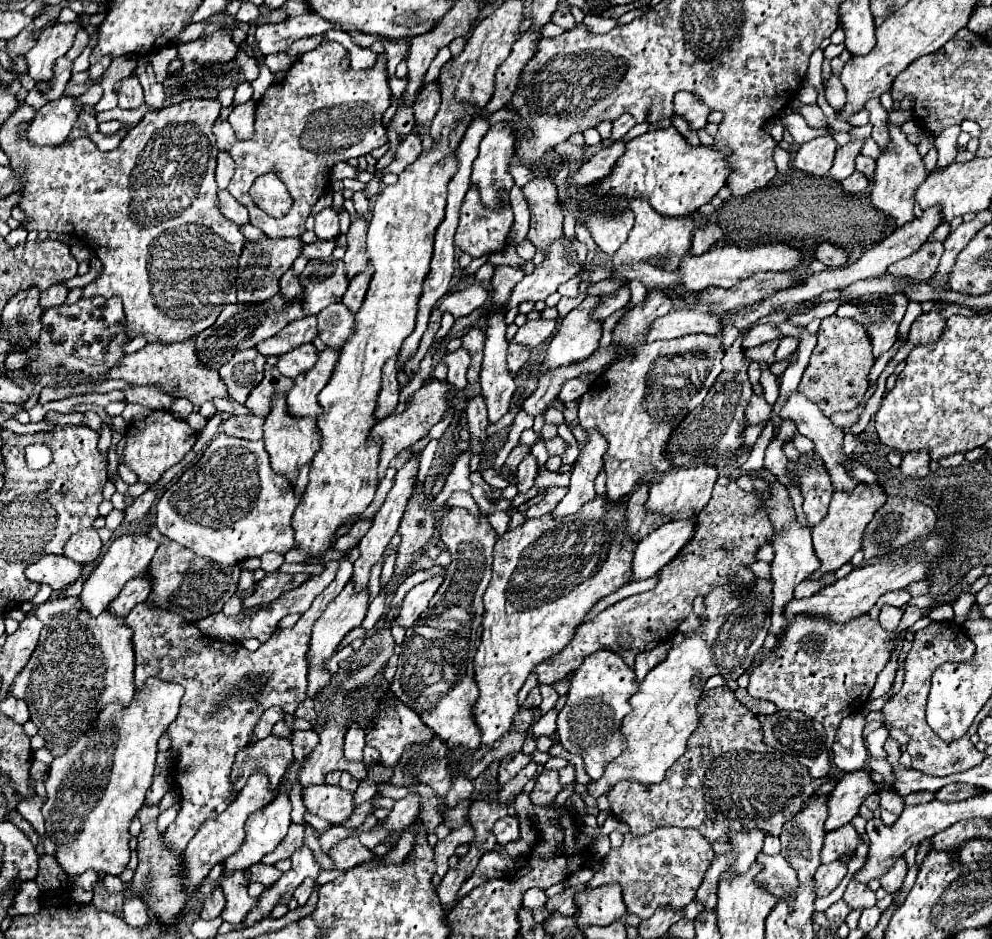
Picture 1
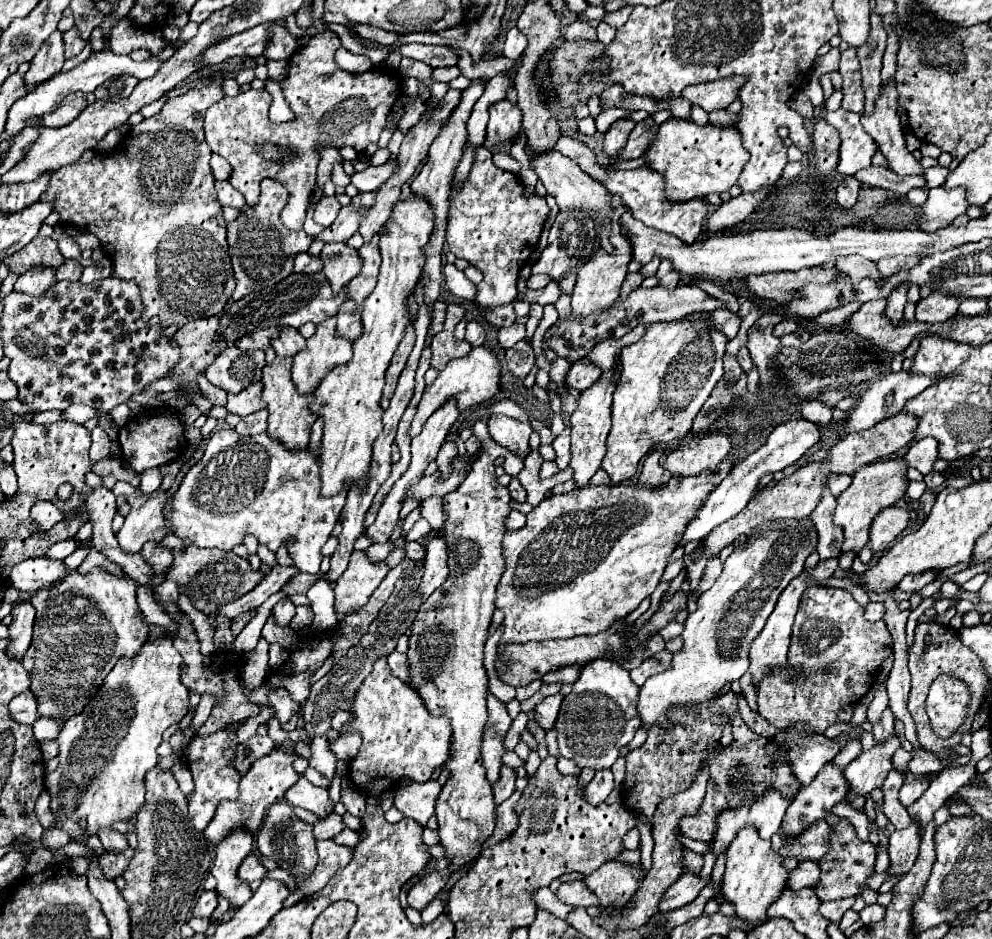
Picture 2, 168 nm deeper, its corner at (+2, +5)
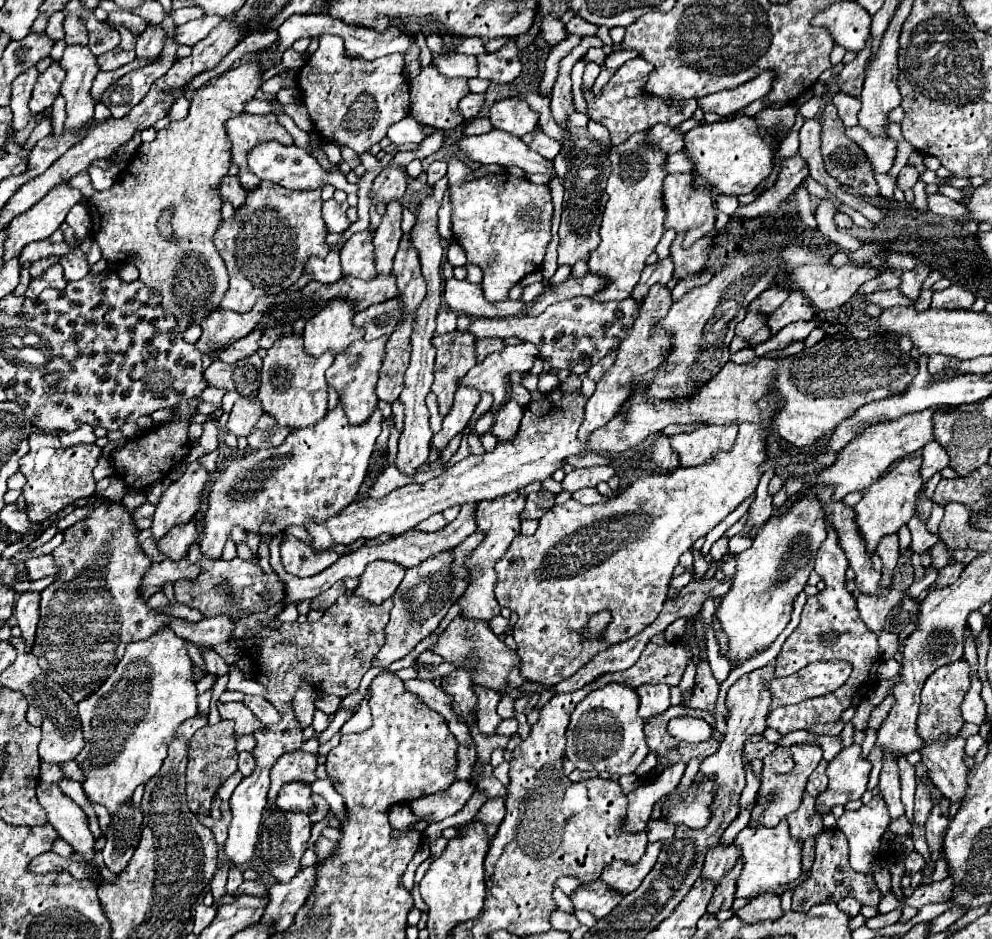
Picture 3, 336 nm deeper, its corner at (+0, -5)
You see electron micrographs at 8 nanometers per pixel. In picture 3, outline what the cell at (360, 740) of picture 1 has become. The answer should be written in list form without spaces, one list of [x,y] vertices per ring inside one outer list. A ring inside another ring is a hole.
[[[316,709],[313,717],[312,726],[317,733],[325,730],[330,724],[330,716],[323,711]]]

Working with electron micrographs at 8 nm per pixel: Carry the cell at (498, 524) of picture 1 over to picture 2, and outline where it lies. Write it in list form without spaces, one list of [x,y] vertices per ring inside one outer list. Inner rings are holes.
[[[512,510],[505,520],[508,530],[519,529],[525,526],[526,516],[517,510]]]

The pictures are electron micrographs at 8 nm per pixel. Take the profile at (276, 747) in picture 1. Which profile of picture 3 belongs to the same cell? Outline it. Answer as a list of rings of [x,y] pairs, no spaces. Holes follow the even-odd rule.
[[[241,752],[239,754],[239,772],[243,776],[249,776],[253,772],[253,754],[251,752]]]

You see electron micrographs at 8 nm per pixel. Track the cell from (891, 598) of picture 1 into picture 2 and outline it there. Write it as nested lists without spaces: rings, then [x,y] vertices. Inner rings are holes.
[[[927,572],[927,576],[905,576],[901,582],[899,582],[899,590],[901,592],[919,592],[925,584],[933,582],[937,578],[937,572]]]

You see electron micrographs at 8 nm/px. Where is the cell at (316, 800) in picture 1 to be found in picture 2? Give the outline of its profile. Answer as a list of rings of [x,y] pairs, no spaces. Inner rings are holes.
[[[301,776],[297,780],[297,784],[287,790],[285,798],[287,798],[289,804],[301,806],[301,808],[317,814],[319,818],[329,816],[333,812],[331,802],[329,802],[329,792],[325,788],[313,786],[305,776]]]

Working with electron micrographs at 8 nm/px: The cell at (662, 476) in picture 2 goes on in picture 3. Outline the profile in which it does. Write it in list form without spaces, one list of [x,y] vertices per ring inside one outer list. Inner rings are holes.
[[[667,436],[657,438],[657,442],[653,444],[653,462],[657,462],[661,466],[663,474],[667,474],[667,472],[671,472],[671,470],[675,470],[679,466],[679,456],[671,448]]]

